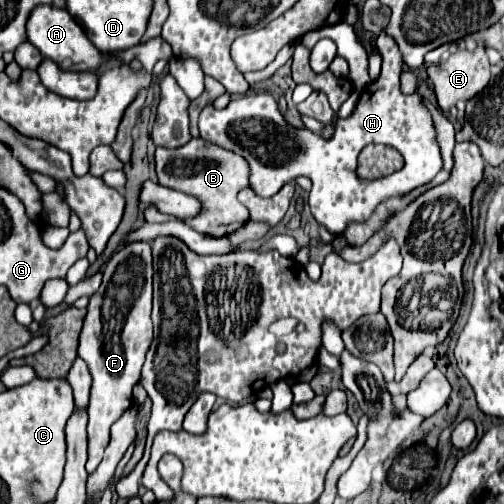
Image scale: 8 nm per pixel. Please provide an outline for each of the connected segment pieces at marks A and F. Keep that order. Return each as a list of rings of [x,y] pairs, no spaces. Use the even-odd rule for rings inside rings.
[[[48,4],[36,6],[26,22],[26,36],[28,36],[28,42],[32,42],[44,58],[54,60],[60,68],[66,68],[66,70],[94,70],[104,60],[100,50],[94,48],[94,44],[90,44],[82,28],[74,22],[74,18],[68,16],[64,8],[56,8]]]
[[[148,242],[126,244],[112,254],[102,274],[104,278],[98,292],[90,296],[78,344],[78,356],[86,360],[92,376],[86,426],[88,472],[94,472],[102,460],[104,448],[110,440],[110,426],[134,404],[132,388],[140,380],[144,354],[152,342],[152,246]]]

